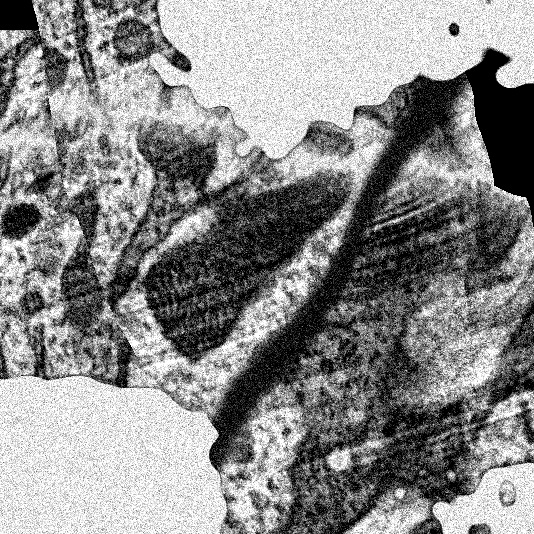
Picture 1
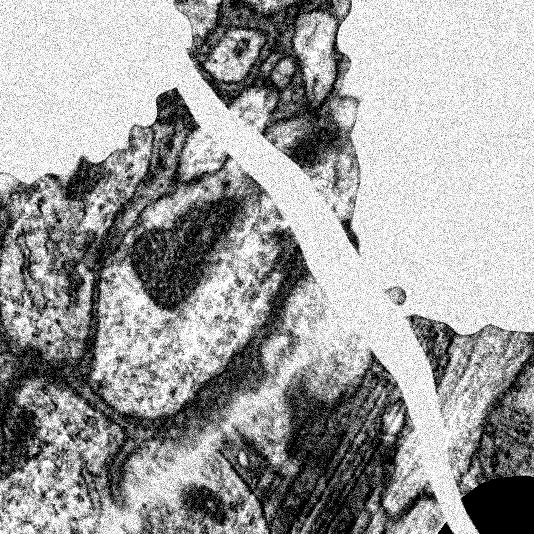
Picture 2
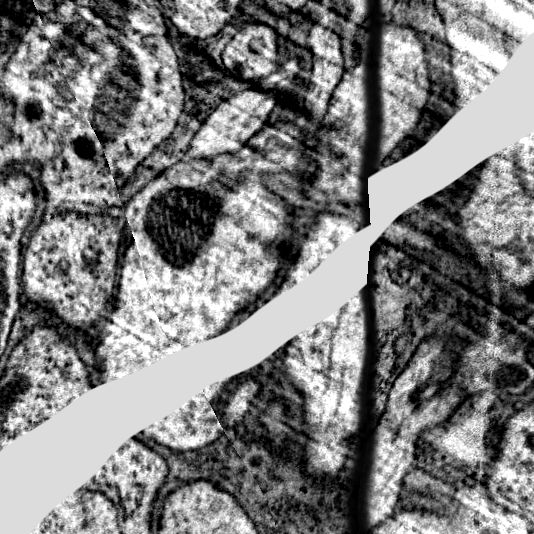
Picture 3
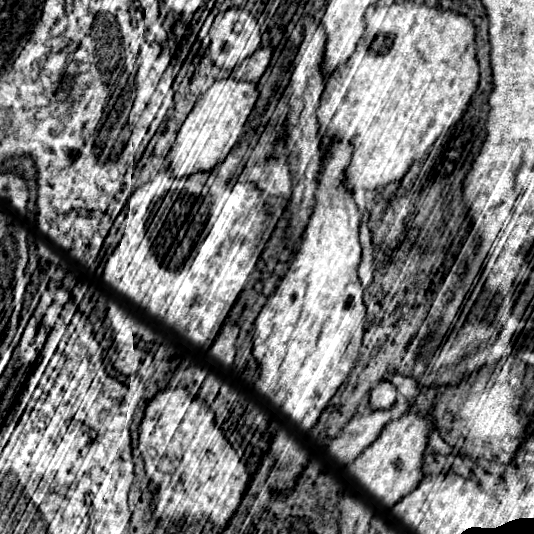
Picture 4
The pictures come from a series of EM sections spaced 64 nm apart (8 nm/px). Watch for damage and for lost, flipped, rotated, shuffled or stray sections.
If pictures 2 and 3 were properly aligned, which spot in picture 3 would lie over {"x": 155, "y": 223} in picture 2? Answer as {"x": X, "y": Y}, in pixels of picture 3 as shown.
{"x": 177, "y": 178}

